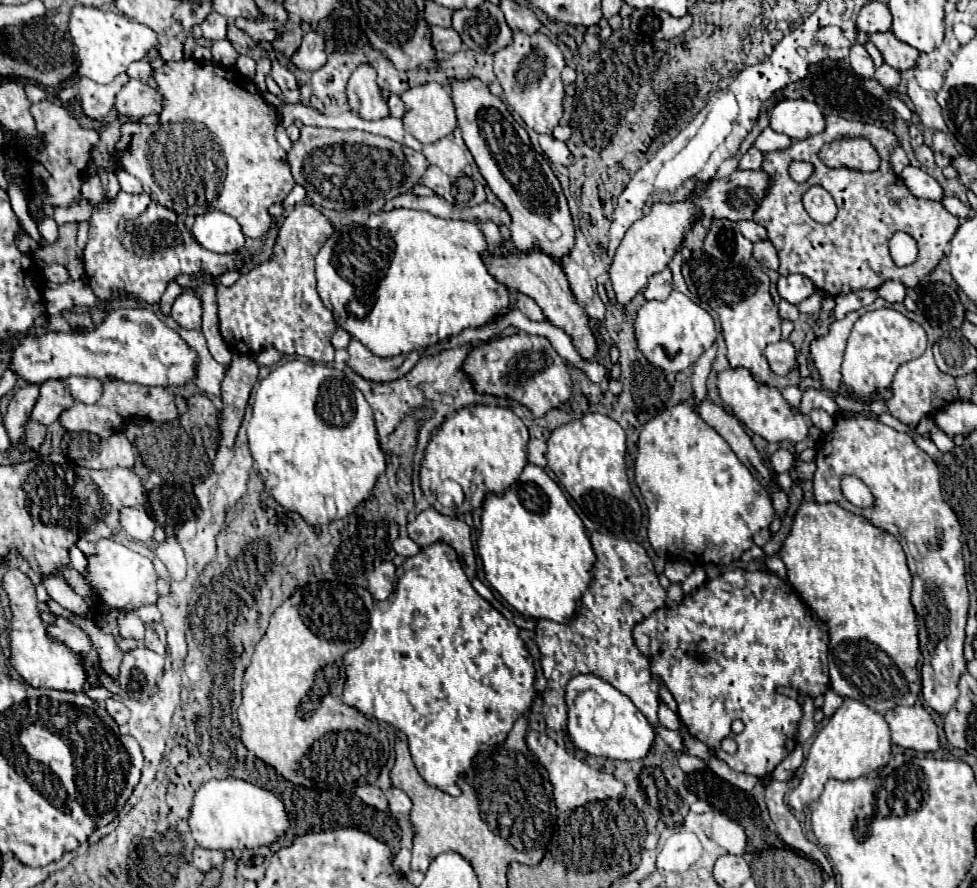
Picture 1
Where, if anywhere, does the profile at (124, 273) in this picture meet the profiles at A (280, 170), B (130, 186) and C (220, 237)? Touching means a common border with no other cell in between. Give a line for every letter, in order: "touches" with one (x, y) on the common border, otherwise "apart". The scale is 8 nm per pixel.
A: touches (164, 206)
B: touches (130, 193)
C: touches (206, 248)

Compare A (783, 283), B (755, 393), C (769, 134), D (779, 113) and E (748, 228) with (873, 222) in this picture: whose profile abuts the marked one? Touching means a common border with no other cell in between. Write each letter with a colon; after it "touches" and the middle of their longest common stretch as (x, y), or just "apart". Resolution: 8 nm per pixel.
A: touches (803, 276)
B: apart
C: touches (779, 150)
D: touches (813, 134)
E: touches (763, 227)

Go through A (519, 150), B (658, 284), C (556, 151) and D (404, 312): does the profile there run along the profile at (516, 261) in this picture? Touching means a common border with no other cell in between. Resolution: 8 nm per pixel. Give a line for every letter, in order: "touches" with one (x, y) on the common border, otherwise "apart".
A: touches (537, 248)
B: apart
C: apart
D: touches (491, 273)

